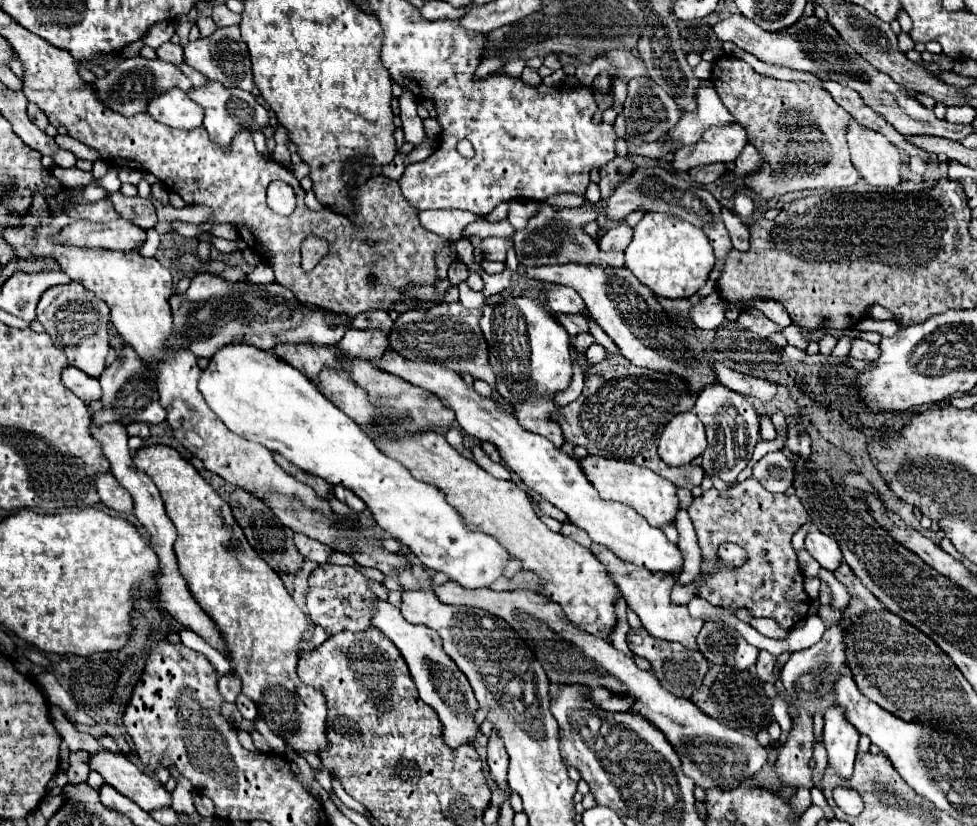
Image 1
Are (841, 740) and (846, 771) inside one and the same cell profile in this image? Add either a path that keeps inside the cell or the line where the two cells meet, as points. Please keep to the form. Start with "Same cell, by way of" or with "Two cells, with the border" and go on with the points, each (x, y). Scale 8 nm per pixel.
Same cell, by way of (837, 756)

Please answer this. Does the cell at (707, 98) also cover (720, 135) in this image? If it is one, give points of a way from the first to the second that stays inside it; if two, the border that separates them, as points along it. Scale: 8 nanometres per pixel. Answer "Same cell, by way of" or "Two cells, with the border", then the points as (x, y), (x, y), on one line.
Two cells, with the border (675, 153), (676, 150), (678, 150), (678, 148), (681, 148), (682, 146), (694, 145), (702, 137), (702, 134), (708, 128), (734, 123), (735, 121)

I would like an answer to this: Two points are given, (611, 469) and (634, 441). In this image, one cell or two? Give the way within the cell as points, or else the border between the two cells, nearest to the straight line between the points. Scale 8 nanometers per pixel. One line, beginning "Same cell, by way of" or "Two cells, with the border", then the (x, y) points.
Two cells, with the border (589, 455), (625, 460), (626, 462), (632, 462), (632, 464), (646, 466), (646, 468), (650, 468), (656, 474), (660, 474), (660, 476), (672, 482)

